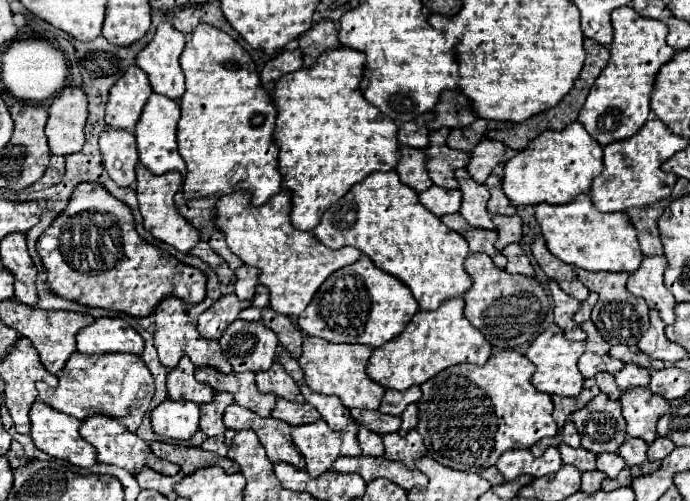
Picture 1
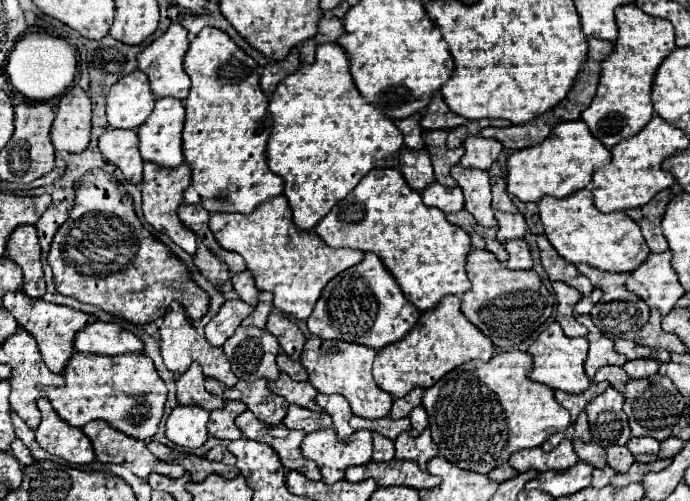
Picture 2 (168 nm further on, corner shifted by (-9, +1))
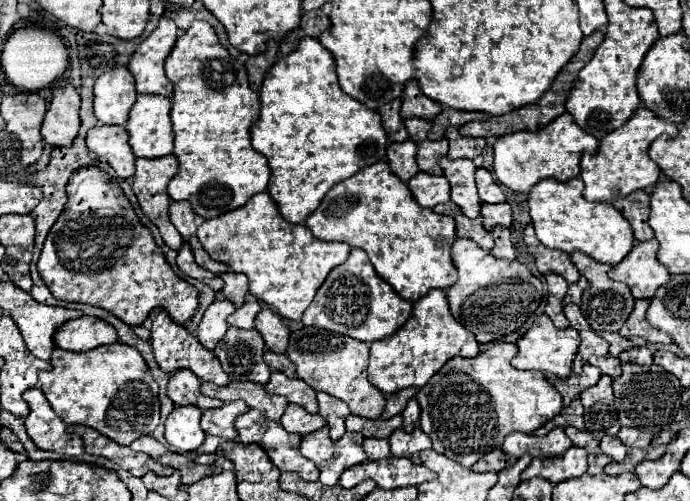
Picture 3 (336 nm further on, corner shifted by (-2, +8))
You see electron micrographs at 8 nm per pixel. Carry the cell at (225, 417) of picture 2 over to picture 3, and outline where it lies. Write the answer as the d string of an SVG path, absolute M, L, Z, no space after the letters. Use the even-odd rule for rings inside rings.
M233 400L231 404L223 404L221 408L205 410L201 418L201 428L205 434L213 434L223 440L235 440L237 430L233 422L243 412L247 412L247 404L243 404L243 400Z

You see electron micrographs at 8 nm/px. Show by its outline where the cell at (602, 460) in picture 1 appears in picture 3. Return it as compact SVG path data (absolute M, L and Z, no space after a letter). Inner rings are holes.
M605 436L601 440L601 452L611 456L615 462L621 462L627 454L627 448L623 446L623 442L617 438L617 436Z

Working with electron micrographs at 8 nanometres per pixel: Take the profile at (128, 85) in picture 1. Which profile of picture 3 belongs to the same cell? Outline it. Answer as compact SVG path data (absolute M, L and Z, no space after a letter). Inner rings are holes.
M119 66L95 82L95 116L103 124L127 124L129 112L137 100L135 78L129 68Z

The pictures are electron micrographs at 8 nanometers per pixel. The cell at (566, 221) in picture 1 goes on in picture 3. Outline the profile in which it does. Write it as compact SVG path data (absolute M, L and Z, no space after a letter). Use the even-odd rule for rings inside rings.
M573 178L569 182L543 180L535 184L527 196L529 214L537 232L537 238L547 248L561 252L583 252L603 264L619 264L633 248L635 238L631 226L623 214L607 202L587 202L583 198L583 180Z

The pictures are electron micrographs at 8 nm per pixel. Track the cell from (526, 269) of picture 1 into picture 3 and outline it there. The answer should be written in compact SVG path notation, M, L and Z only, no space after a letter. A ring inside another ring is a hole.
M495 226L495 228L493 228L493 236L495 236L495 248L491 250L491 254L493 254L495 258L515 260L517 254L515 254L515 248L513 248L509 230L503 228L503 226Z

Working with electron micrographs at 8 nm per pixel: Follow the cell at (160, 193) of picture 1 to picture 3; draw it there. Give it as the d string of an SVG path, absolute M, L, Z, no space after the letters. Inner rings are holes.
M173 154L163 158L137 158L137 170L133 176L143 214L159 228L163 242L173 250L179 250L183 244L183 238L169 220L171 198L167 194L167 184L177 174L177 166Z

